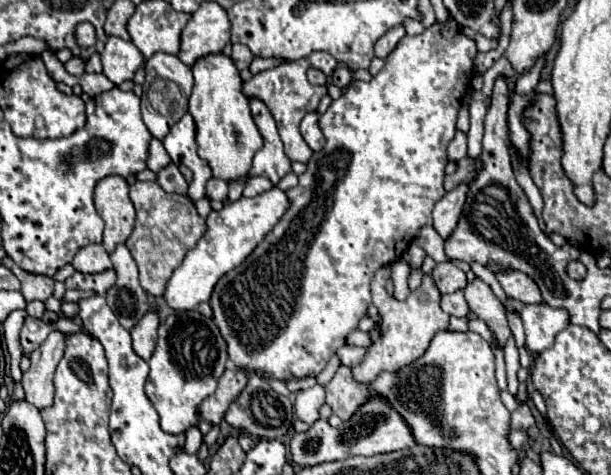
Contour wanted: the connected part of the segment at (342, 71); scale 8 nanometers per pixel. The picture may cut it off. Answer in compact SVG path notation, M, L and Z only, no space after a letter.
M337 66L335 72L333 72L333 76L331 76L331 82L333 82L335 86L339 86L339 88L345 88L345 86L351 82L351 72L349 72L349 68L347 68L347 66Z

